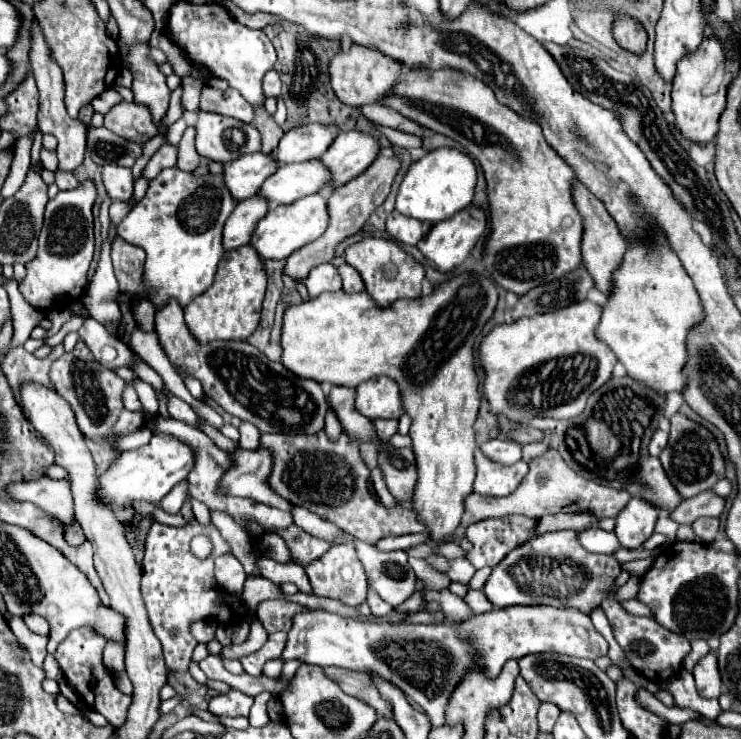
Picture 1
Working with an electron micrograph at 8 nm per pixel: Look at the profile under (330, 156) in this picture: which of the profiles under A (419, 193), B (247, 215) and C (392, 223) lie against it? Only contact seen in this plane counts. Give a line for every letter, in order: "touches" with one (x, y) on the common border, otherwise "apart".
A: apart
B: apart
C: apart

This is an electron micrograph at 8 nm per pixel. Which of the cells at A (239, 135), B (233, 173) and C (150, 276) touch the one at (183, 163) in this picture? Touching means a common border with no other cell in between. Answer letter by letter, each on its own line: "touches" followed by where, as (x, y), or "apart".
A: touches (194, 142)
B: apart
C: touches (183, 170)

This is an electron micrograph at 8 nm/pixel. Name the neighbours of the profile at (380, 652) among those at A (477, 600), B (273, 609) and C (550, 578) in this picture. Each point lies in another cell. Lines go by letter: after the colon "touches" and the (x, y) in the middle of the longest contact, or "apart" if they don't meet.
A: touches (482, 612)
B: touches (293, 619)
C: touches (544, 605)

